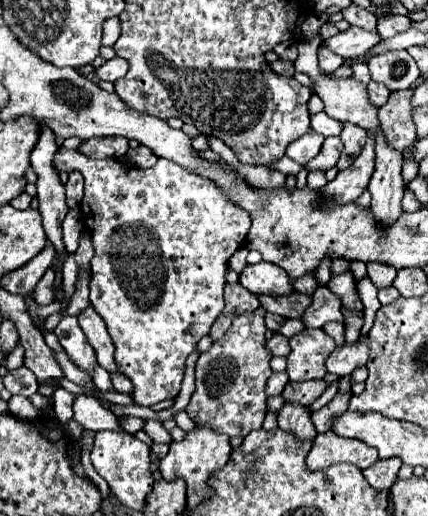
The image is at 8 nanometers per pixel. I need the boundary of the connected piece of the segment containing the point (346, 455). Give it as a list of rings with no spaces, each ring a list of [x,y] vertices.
[[[333,431],[317,435],[313,441],[313,449],[307,455],[307,467],[311,471],[321,471],[335,463],[351,463],[359,469],[367,469],[375,461],[377,449],[357,439],[339,437]]]

